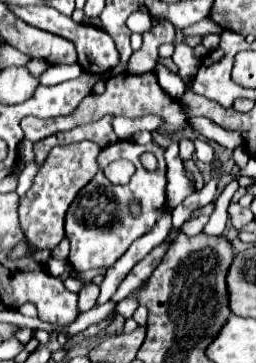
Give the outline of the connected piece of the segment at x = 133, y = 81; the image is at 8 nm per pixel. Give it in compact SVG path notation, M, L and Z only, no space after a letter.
M123 72L123 74L115 74L107 80L105 84L105 92L101 96L85 96L83 102L77 106L77 110L65 118L55 118L55 120L41 120L41 118L23 118L21 120L21 128L23 128L24 138L31 142L39 142L51 134L57 132L65 132L65 130L73 130L81 124L89 124L95 122L99 118L103 118L105 114L109 116L125 116L125 118L143 118L149 114L155 114L163 120L161 128L157 128L159 134L163 136L173 136L177 132L183 132L189 124L187 124L187 114L185 108L179 100L171 98L159 84L153 72L145 72L145 74L131 74L131 72Z

